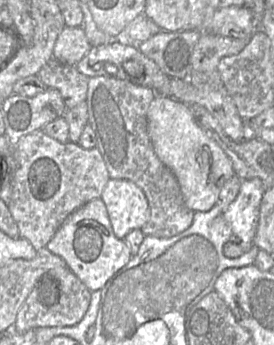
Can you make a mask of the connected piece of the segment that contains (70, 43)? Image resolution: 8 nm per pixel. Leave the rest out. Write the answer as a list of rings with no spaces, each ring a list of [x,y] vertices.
[[[65,27],[56,40],[53,57],[62,64],[74,66],[90,49],[91,45],[83,28]]]

